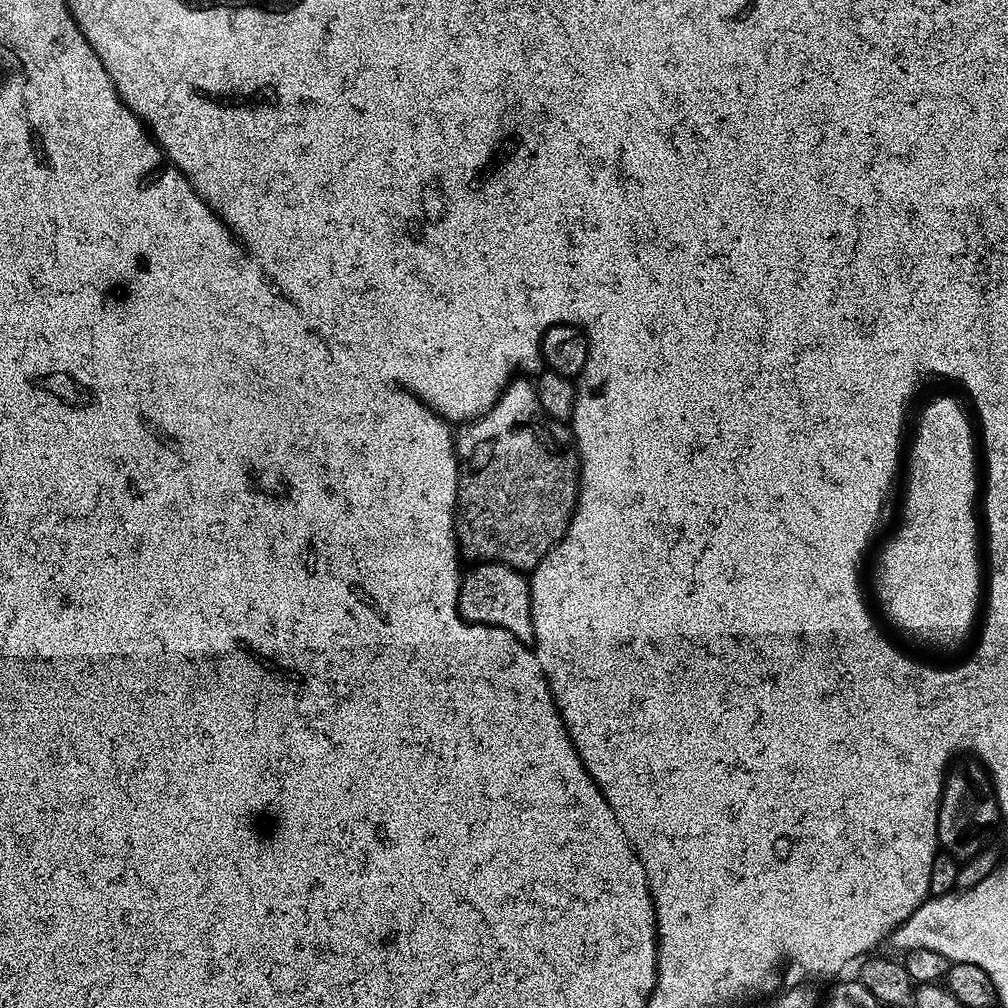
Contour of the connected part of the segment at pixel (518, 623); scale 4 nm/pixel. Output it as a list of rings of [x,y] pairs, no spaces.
[[[476,562],[471,565],[472,568],[463,573],[460,582],[460,593],[456,599],[456,608],[460,611],[460,617],[463,620],[469,620],[473,626],[498,626],[514,638],[518,638],[523,644],[531,645],[533,643],[532,635],[534,634],[534,622],[532,621],[532,585],[529,577],[511,568],[505,564],[495,562]]]

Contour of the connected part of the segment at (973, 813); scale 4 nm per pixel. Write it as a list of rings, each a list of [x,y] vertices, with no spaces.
[[[949,771],[944,788],[940,792],[936,839],[939,847],[943,851],[944,848],[948,851],[945,853],[949,857],[960,862],[968,861],[972,856],[987,849],[990,844],[988,839],[996,832],[996,823],[1001,823],[1002,820],[1000,807],[996,804],[996,797],[989,781],[979,771],[977,772]]]

